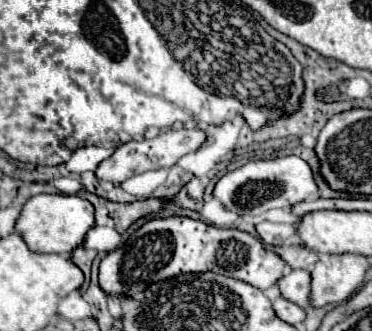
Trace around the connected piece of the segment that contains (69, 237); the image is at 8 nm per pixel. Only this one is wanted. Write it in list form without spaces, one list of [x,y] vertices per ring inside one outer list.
[[[36,195],[32,197],[18,221],[16,231],[24,237],[26,245],[36,253],[72,253],[78,245],[84,243],[86,233],[94,227],[94,207],[90,201],[76,195]]]

